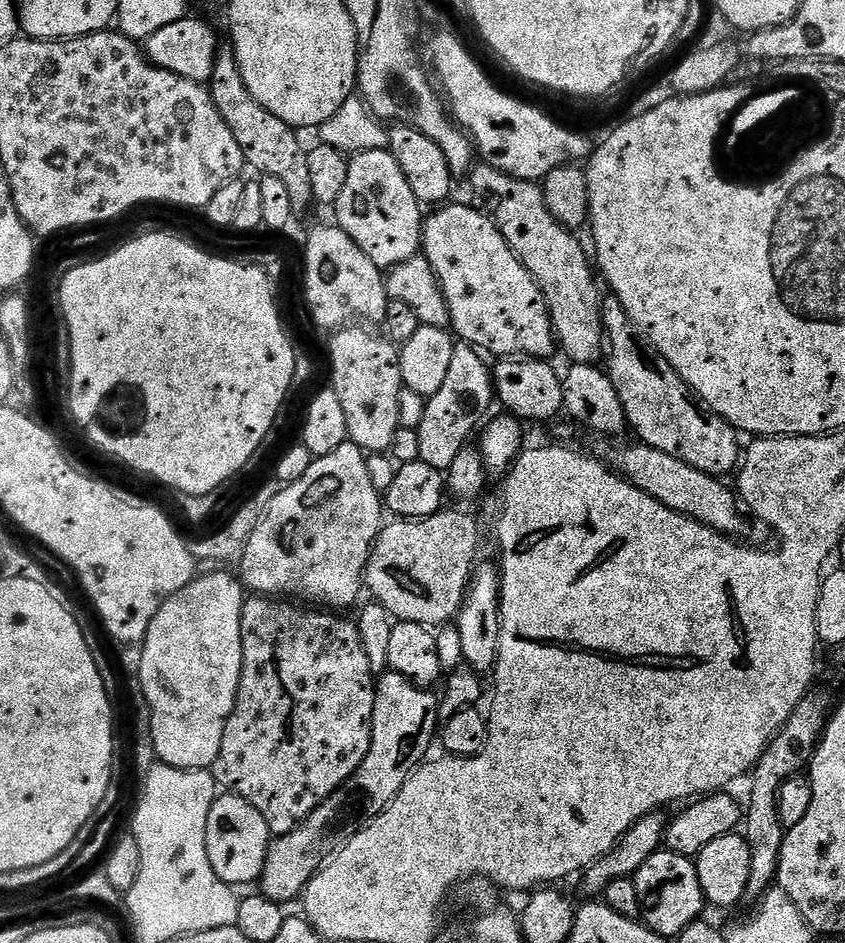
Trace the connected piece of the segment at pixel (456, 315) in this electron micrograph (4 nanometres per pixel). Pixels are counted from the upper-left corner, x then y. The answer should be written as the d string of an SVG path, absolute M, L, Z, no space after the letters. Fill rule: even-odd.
M452 203L429 211L432 212L429 216L427 213L422 237L422 254L430 262L440 289L444 291L451 331L463 343L472 345L484 354L493 352L496 358L551 357L552 348L554 352L557 343L542 290L526 266L522 266L522 262L514 255L491 215L485 214L479 207L467 208L464 204Z

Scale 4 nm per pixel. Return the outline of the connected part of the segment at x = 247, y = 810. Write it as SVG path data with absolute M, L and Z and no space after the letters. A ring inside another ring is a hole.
M231 794L217 795L210 806L210 818L206 818L206 858L214 866L214 874L222 882L233 886L255 885L266 866L268 845L273 839L272 831L266 826L266 818L246 802L246 798Z

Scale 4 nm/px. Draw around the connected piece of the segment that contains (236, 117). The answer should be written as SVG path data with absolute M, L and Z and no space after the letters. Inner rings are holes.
M221 47L216 58L214 74L206 87L214 98L214 106L218 106L218 114L222 114L226 126L230 126L235 140L238 141L245 165L249 169L253 168L261 177L278 178L286 186L296 214L303 215L307 204L313 203L305 145L300 145L300 140L296 137L299 136L297 129L282 122L282 118L274 118L274 114L270 114L266 106L258 103L250 94L250 90L246 90L246 82L242 82L236 54L231 47Z

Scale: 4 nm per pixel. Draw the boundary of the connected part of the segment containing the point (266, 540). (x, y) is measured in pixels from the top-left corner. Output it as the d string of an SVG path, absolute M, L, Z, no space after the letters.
M346 442L342 446L338 446L338 450L334 450L330 454L315 457L310 470L306 470L306 474L302 474L302 478L298 478L298 482L283 485L281 493L270 502L267 510L264 512L264 516L258 522L257 529L250 536L244 556L239 560L239 579L242 581L245 589L252 594L263 594L269 598L296 598L292 596L305 596L308 600L317 600L320 603L317 605L327 606L332 610L344 610L340 608L350 607L359 598L360 588L362 592L366 584L368 556L372 552L372 545L376 543L376 538L380 535L382 527L380 508L382 512L382 496L381 493L374 490L374 482L370 482L368 456L364 449L360 448L357 444Z

